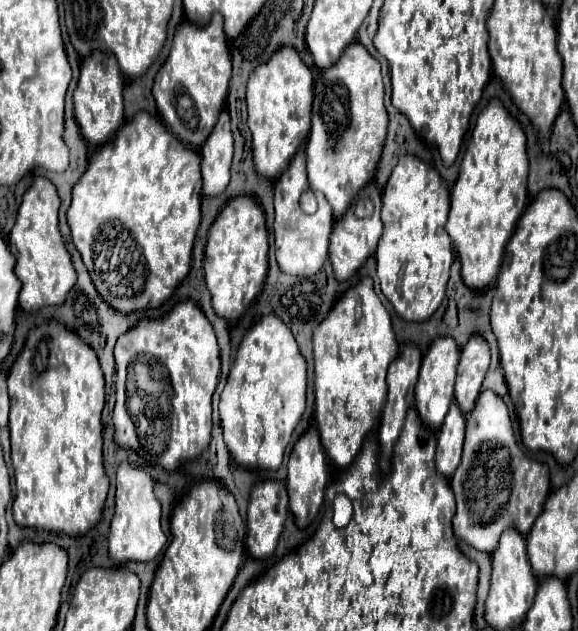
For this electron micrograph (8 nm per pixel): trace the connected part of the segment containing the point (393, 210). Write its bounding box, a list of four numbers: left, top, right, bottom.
[377,155,453,321]

